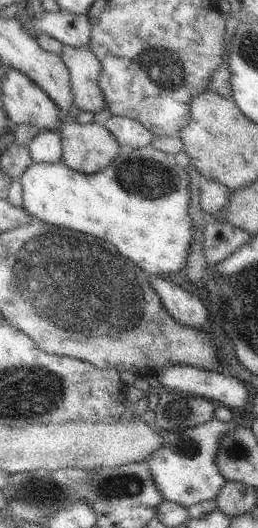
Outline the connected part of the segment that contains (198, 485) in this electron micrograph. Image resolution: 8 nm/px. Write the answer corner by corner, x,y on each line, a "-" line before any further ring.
214,417
210,422
186,429
180,433
159,431
162,448
155,452
146,463
151,470
154,482
164,500
181,504
187,508
198,503
214,501
227,480
221,476
216,459
220,450
220,439
238,430
240,421
221,422

